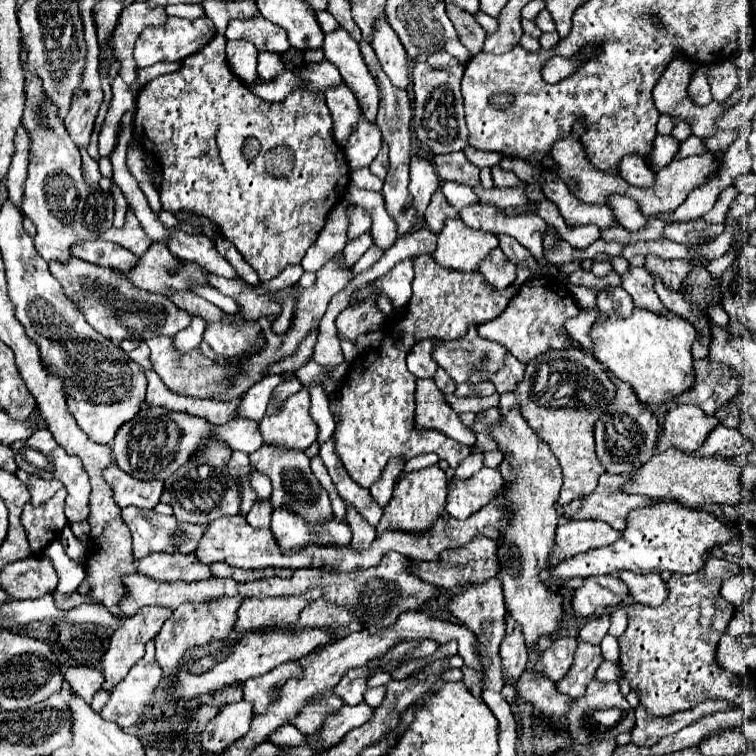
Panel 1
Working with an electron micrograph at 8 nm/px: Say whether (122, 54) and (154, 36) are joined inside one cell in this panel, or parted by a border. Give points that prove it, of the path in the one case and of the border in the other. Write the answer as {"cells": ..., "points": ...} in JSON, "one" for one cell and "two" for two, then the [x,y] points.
{"cells":"two","points":[[138,70],[133,57],[134,44],[138,34],[145,27],[163,25],[167,21],[166,16]]}

